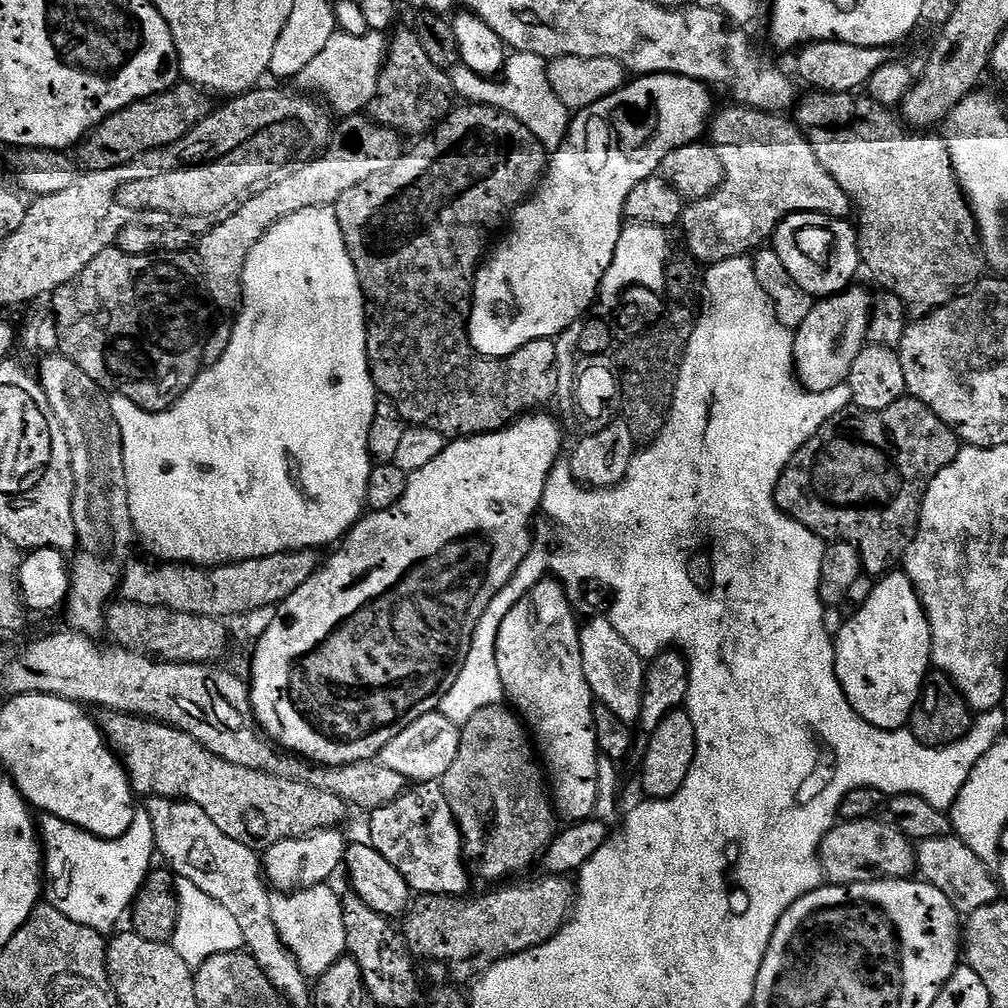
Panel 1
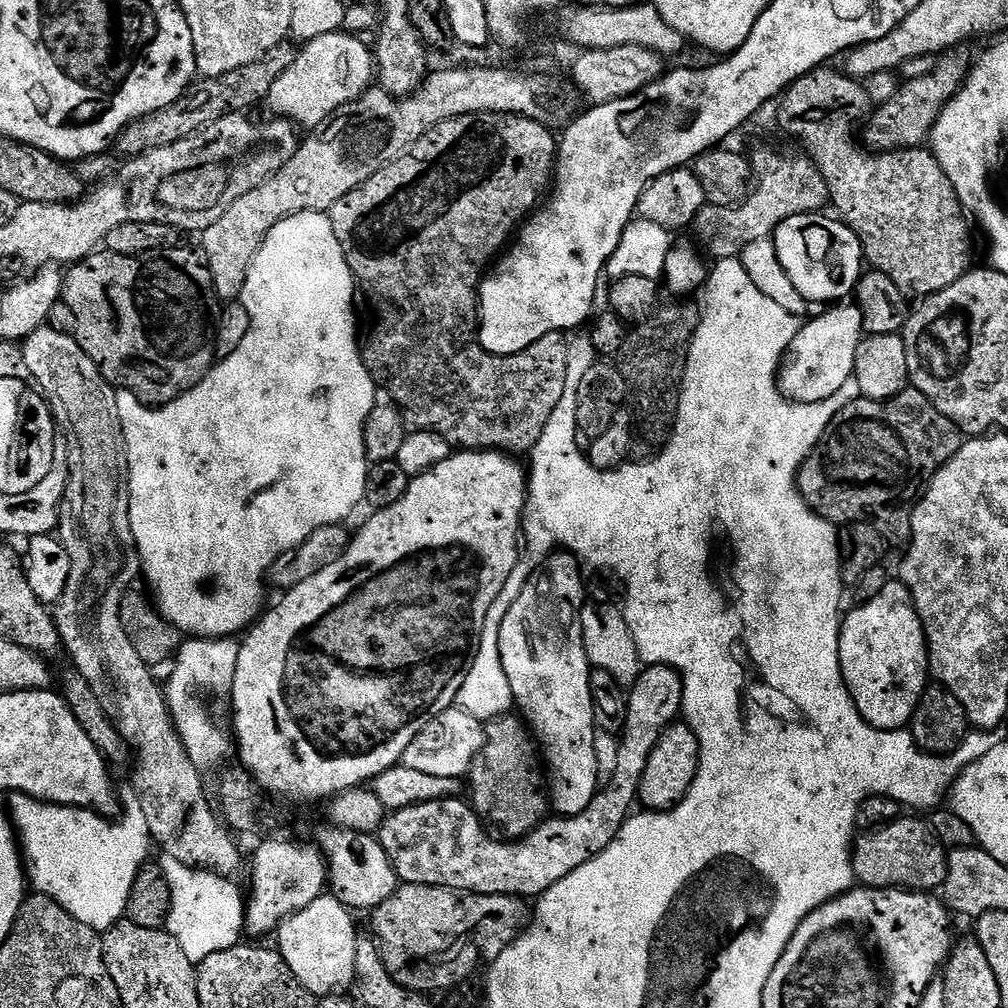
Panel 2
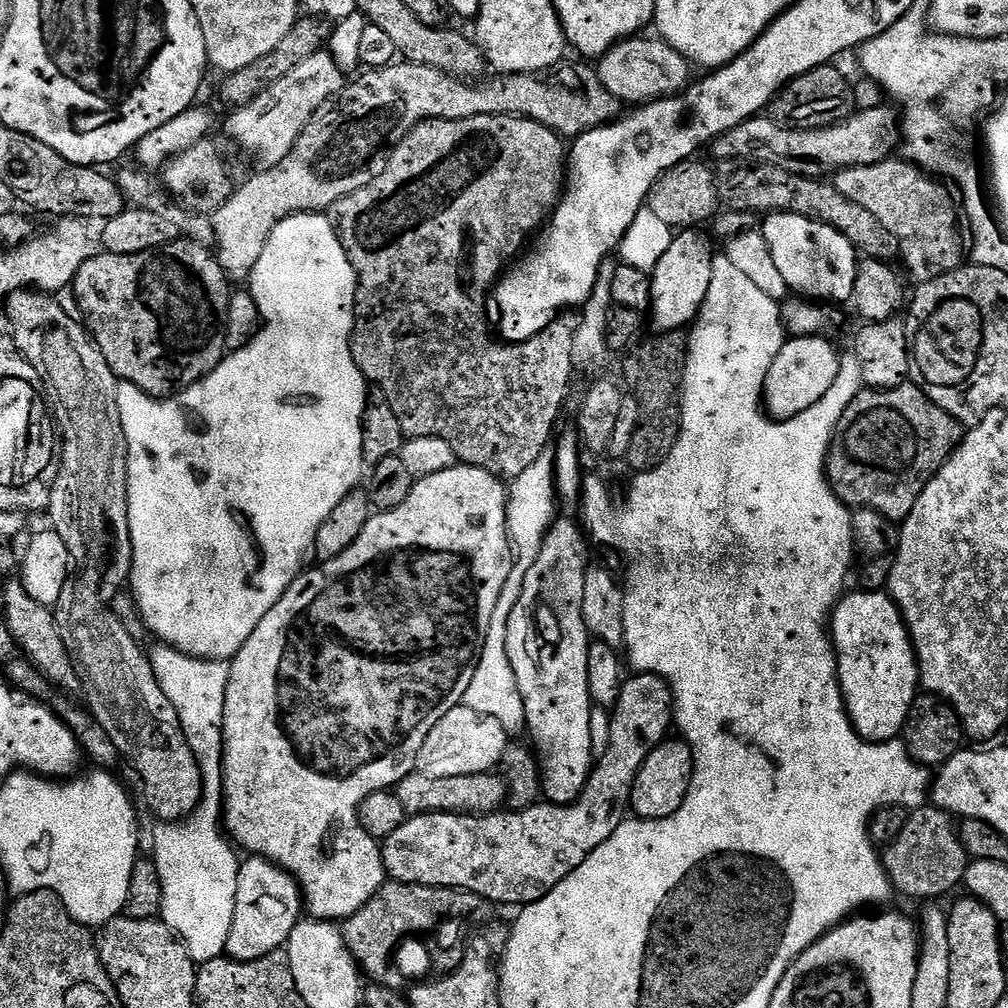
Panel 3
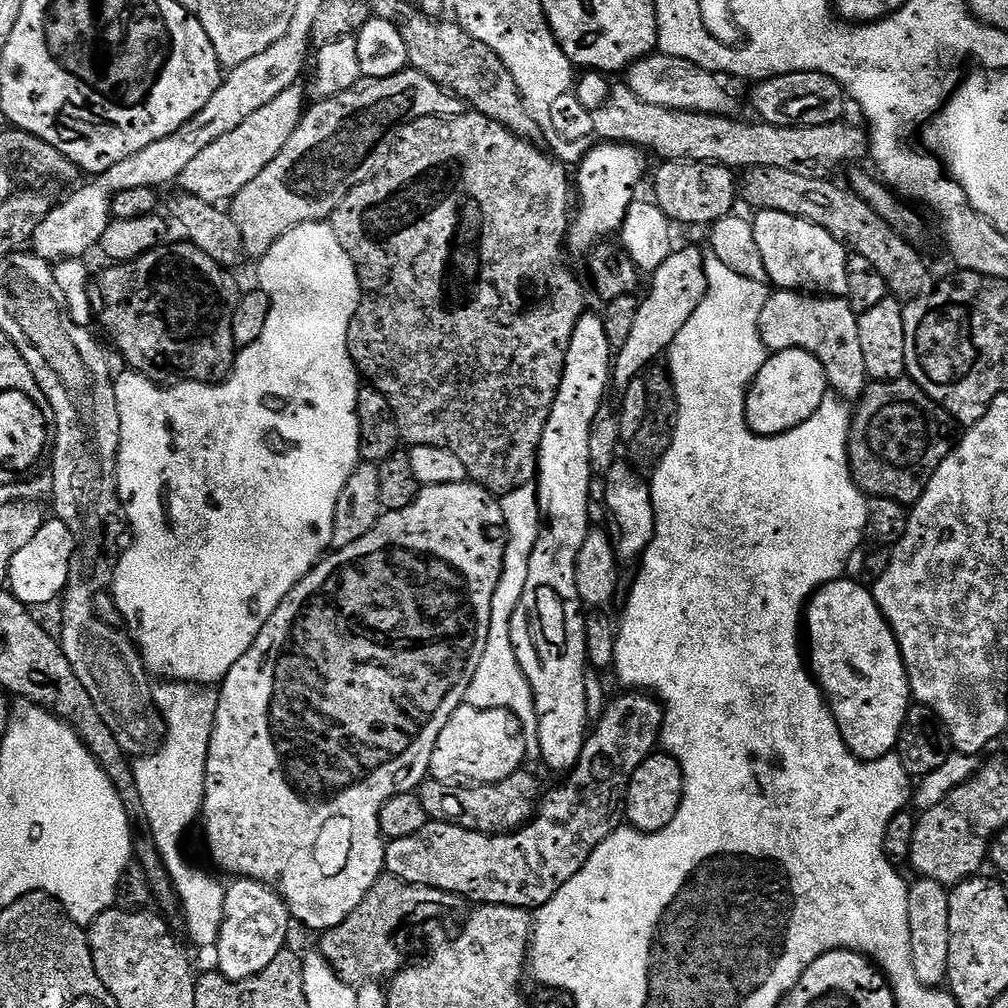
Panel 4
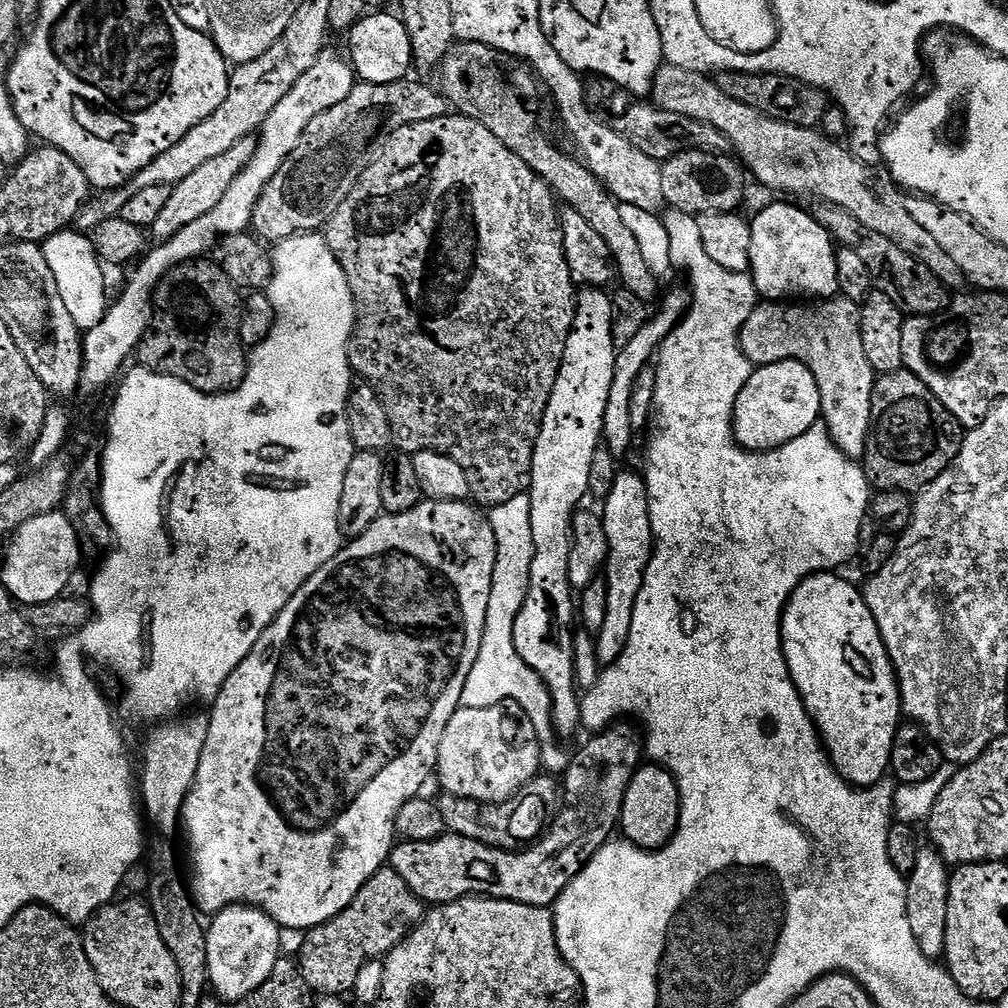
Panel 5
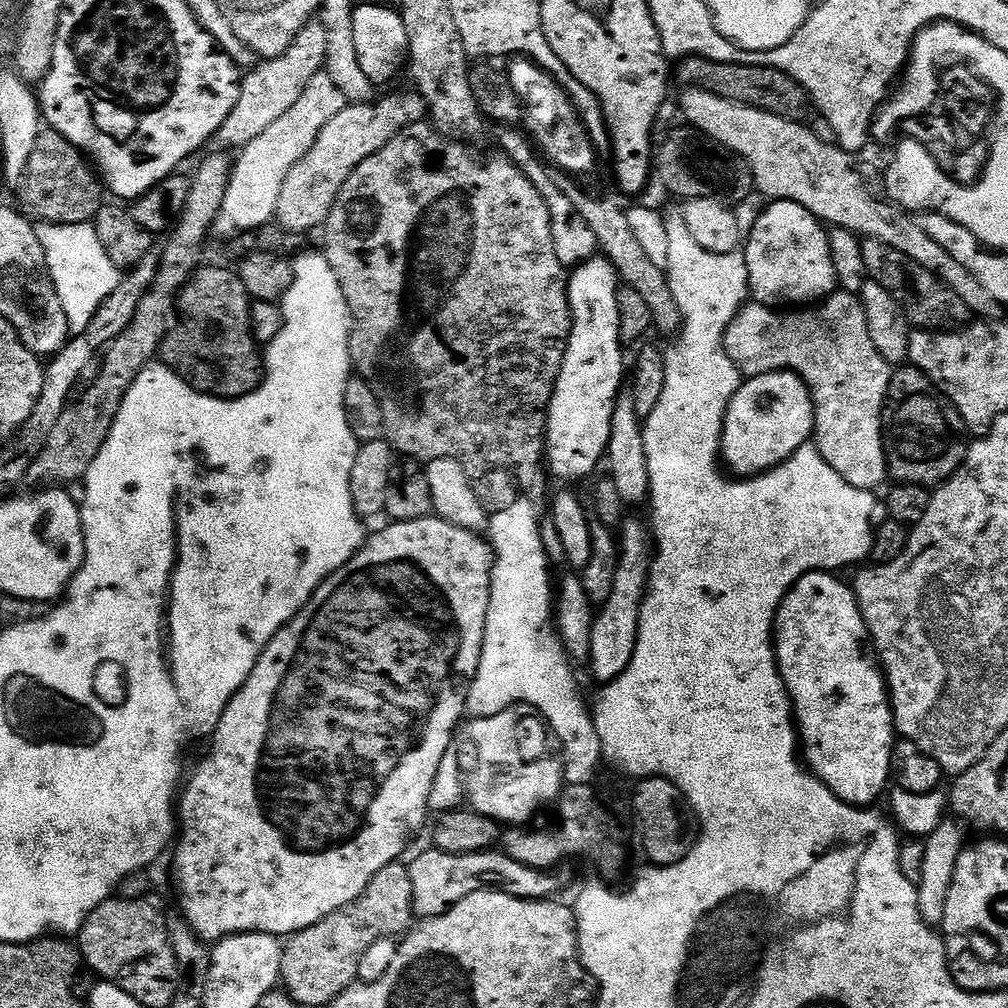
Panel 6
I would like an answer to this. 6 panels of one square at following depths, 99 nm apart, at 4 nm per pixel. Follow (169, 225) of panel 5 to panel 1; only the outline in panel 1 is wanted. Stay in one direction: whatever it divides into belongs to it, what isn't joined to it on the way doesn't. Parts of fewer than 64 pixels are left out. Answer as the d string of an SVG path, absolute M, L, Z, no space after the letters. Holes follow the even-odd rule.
M338 30L326 42L325 49L294 78L295 85L298 84L299 91L319 94L341 117L359 115L377 94L378 78L387 61L388 46L387 37L381 32L370 30L360 36Z

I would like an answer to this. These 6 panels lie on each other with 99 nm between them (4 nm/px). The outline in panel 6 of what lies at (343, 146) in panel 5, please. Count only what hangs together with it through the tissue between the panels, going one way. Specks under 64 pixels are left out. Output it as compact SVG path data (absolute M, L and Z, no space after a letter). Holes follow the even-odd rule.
M415 90L396 92L393 96L373 99L371 102L352 102L335 118L330 118L318 134L313 148L289 171L282 182L275 213L275 223L288 232L312 232L328 221L330 210L342 186L354 174L356 167L367 156L372 156L399 132L421 123L426 116L423 96Z

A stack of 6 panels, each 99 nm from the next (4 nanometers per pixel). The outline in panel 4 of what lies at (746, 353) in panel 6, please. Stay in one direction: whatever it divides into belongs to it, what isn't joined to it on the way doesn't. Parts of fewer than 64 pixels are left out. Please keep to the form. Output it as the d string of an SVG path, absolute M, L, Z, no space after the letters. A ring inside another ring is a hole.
M776 290L769 295L760 315L760 337L769 353L797 348L814 354L814 358L822 362L829 385L837 388L841 397L849 396L844 398L856 402L866 387L859 325L858 313L848 305L847 299L817 298L800 290Z

